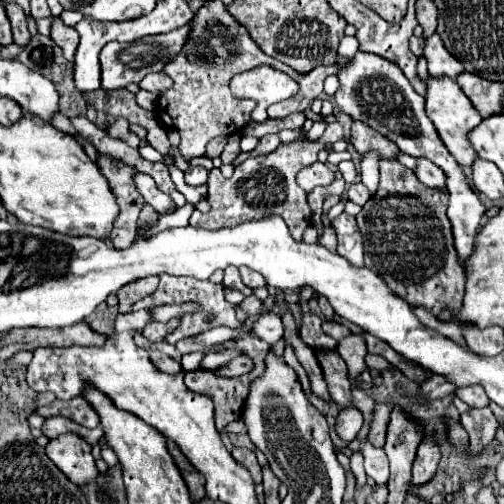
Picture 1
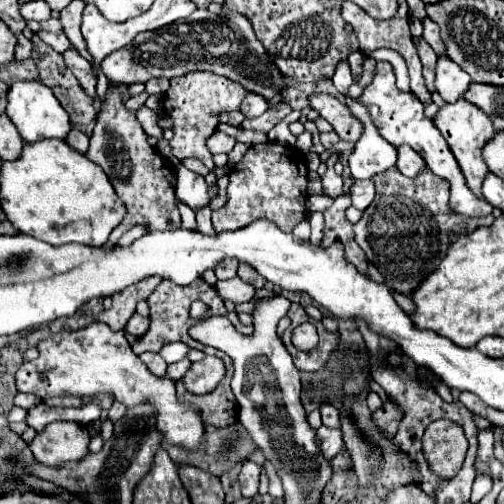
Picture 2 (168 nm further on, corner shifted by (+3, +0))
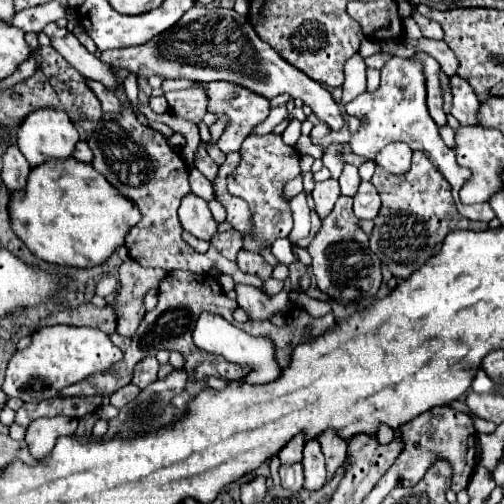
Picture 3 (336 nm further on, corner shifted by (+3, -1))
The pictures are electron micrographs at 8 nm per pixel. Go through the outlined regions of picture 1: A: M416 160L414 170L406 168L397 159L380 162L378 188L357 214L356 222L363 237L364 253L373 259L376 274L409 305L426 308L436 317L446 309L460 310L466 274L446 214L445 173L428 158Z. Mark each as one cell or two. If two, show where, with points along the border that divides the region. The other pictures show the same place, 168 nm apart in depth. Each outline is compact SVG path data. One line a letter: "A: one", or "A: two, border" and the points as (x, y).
A: two, border (414, 170), (414, 176), (429, 187), (445, 187)

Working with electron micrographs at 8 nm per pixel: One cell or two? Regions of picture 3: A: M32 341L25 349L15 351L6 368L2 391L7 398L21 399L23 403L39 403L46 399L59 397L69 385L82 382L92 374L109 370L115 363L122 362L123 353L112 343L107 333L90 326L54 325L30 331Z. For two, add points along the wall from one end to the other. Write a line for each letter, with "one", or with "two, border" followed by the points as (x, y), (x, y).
A: one

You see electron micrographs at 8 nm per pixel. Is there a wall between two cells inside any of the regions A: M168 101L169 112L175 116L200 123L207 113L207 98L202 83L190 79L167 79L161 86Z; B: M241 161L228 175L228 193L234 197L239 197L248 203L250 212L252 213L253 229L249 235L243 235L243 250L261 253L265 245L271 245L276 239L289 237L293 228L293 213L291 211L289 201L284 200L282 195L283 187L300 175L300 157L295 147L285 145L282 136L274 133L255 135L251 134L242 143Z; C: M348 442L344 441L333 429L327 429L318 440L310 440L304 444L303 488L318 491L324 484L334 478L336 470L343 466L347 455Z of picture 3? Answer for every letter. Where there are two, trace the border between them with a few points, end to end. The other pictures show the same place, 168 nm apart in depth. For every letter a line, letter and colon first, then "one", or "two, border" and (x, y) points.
A: two, border (196, 83), (182, 89), (168, 91), (164, 94)
B: one
C: two, border (317, 440), (324, 457), (325, 483)

